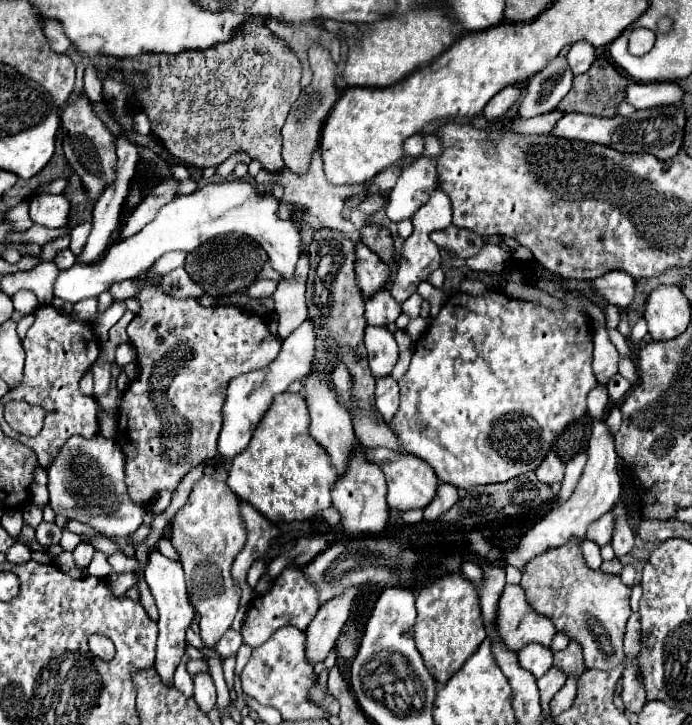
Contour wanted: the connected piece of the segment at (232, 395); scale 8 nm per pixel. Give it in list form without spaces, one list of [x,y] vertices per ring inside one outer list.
[[[307,317],[287,339],[283,339],[281,353],[269,367],[243,373],[229,381],[227,399],[223,405],[223,427],[219,433],[219,443],[217,443],[217,453],[221,457],[233,459],[235,455],[247,449],[255,427],[259,425],[263,415],[269,411],[273,399],[285,393],[293,381],[301,381],[311,371],[311,365],[315,363],[315,353],[317,353],[317,341],[319,341],[319,327],[315,319]]]

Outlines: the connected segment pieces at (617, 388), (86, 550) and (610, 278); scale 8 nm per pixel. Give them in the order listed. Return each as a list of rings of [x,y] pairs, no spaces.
[[[619,373],[613,375],[613,377],[609,379],[609,383],[607,383],[607,391],[609,391],[609,397],[611,397],[613,401],[621,401],[621,399],[627,395],[629,389],[631,389],[631,383],[629,383],[627,379],[623,379]]]
[[[79,543],[75,549],[73,549],[73,559],[75,559],[75,565],[79,569],[87,569],[87,565],[91,563],[93,559],[93,553],[95,549],[91,545],[85,545],[85,543]]]
[[[609,271],[607,275],[597,277],[589,283],[599,297],[603,297],[611,305],[617,305],[619,309],[625,309],[635,293],[633,277],[623,271]]]

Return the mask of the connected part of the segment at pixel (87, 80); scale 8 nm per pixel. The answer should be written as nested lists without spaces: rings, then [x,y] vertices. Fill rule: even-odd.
[[[89,65],[83,73],[83,93],[87,95],[89,101],[101,101],[103,95],[101,95],[101,77],[99,77],[99,71],[97,67]]]

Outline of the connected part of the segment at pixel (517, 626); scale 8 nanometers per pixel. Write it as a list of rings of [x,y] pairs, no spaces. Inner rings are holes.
[[[505,585],[503,599],[499,599],[499,633],[507,647],[521,651],[529,643],[549,647],[555,637],[555,627],[529,605],[521,585]]]

